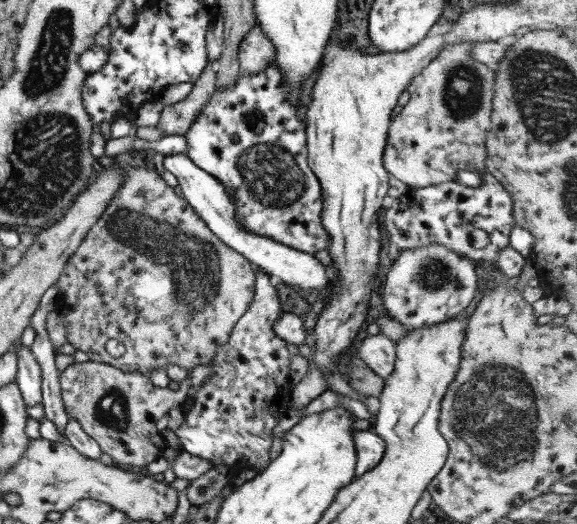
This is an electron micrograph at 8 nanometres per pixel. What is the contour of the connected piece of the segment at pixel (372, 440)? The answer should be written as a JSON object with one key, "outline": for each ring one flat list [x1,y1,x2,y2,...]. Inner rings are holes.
{"outline":[[371,429,354,430,352,437,356,452,356,463,354,466,354,476,356,478,373,468,381,460,385,443]]}

